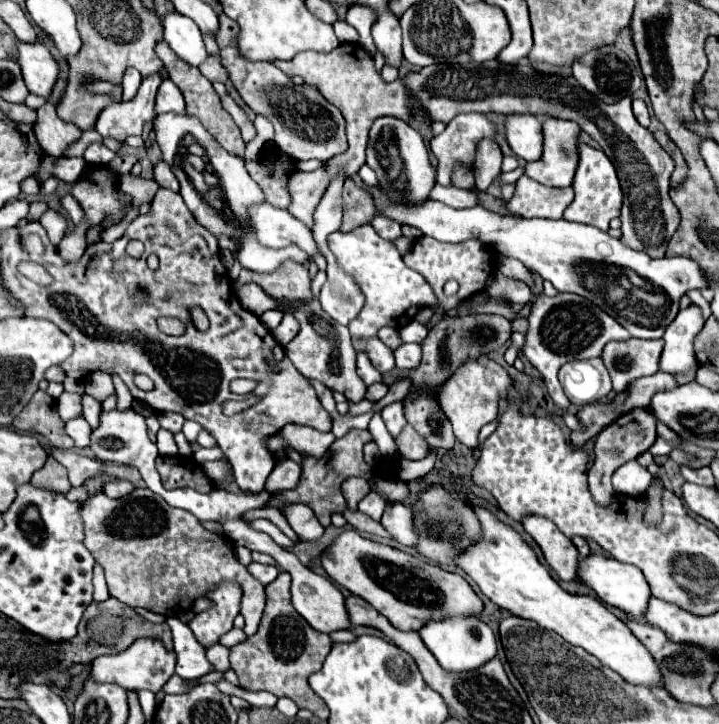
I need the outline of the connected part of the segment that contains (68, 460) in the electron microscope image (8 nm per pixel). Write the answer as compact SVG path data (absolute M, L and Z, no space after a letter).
M53 449L51 455L53 455L61 465L67 467L71 487L81 487L85 479L89 479L89 477L101 473L97 459L89 459L89 457L79 455L79 453L71 451L71 449L65 449L65 451Z

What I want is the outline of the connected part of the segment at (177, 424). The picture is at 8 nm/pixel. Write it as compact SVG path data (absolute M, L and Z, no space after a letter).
M159 413L157 417L159 417L161 427L169 429L173 433L179 433L181 427L183 427L183 423L185 423L185 419L181 415L177 415L177 413Z

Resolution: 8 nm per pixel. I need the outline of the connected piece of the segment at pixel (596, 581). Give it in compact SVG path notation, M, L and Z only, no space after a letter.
M587 555L583 559L579 559L579 569L577 569L577 579L581 583L585 583L589 589L593 589L597 593L597 597L613 607L619 607L621 611L629 613L631 617L641 617L645 613L647 601L651 597L651 589L643 577L643 573L635 567L635 565L627 565L621 563L613 557L605 557L605 555Z

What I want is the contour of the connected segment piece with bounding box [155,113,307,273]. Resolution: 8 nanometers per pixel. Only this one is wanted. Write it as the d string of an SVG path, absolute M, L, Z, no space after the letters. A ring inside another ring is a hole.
M187 113L157 115L155 117L155 133L157 133L157 143L161 147L163 159L169 163L171 171L175 173L175 177L181 183L181 197L183 197L185 205L189 207L193 217L213 235L229 233L241 241L239 261L245 269L259 271L259 273L271 273L285 259L295 259L297 263L303 263L307 259L307 253L297 246L289 249L267 249L267 247L261 247L253 239L253 231L249 229L249 223L247 223L247 207L253 203L265 201L265 195L259 189L259 185L249 177L249 173L245 169L245 161L241 157L229 155L211 137L211 133L207 133L203 129L203 125L201 125L201 121L197 121L197 117L189 117ZM195 169L215 171L215 183L213 185L207 183L207 187L203 187L203 181L197 181L197 179L193 181ZM197 187L201 187L201 189L197 189ZM229 217L233 217L233 219L229 219Z

